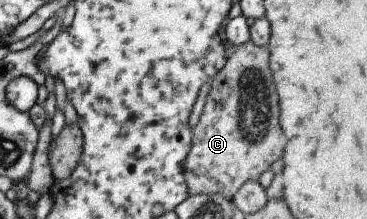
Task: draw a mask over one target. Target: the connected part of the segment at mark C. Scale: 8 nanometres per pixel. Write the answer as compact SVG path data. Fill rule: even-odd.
M248 40L228 52L224 67L211 79L202 112L196 125L191 128L190 135L190 151L182 163L184 185L188 196L222 195L230 200L244 183L258 182L260 174L272 165L272 161L280 157L280 151L286 145L286 137L278 127L276 91L270 79L268 51L264 47L256 47Z

